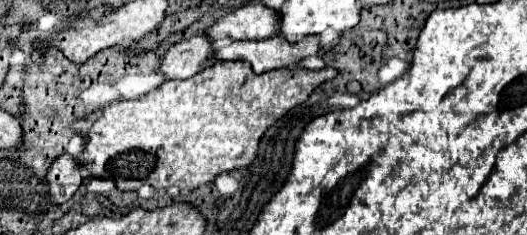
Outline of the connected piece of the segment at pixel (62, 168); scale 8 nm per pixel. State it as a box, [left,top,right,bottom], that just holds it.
[47,153,83,205]

